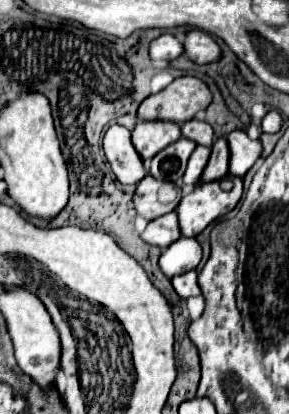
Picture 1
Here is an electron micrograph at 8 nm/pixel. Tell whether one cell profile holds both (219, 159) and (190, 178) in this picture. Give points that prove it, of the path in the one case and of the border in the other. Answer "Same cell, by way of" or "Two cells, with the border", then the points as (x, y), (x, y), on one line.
Two cells, with the border (197, 185), (197, 182), (200, 180), (201, 174), (204, 172), (205, 166), (209, 161), (212, 147)

